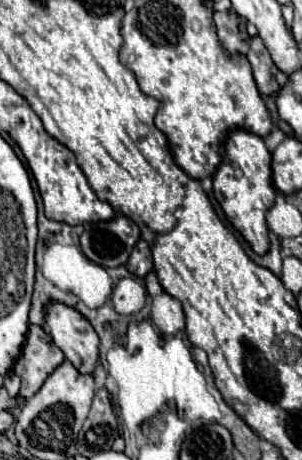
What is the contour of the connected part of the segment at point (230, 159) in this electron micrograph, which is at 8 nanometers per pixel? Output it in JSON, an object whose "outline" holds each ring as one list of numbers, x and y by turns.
{"outline":[[235,128,223,142,225,156,213,172,213,196,221,204,227,220,241,232,257,254,269,250,269,228,265,224,265,212,275,202,275,188,271,184,271,154,261,136]]}

